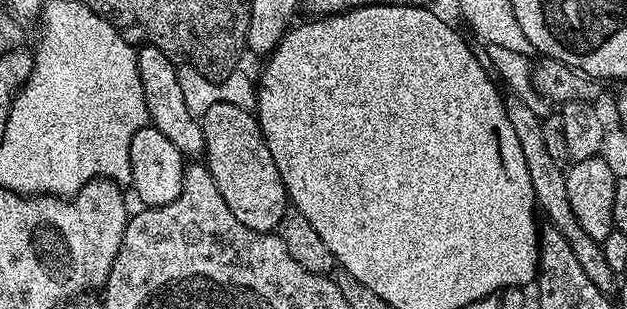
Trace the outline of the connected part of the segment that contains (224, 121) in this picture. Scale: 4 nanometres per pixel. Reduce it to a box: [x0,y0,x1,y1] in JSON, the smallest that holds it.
[202,102,289,232]

